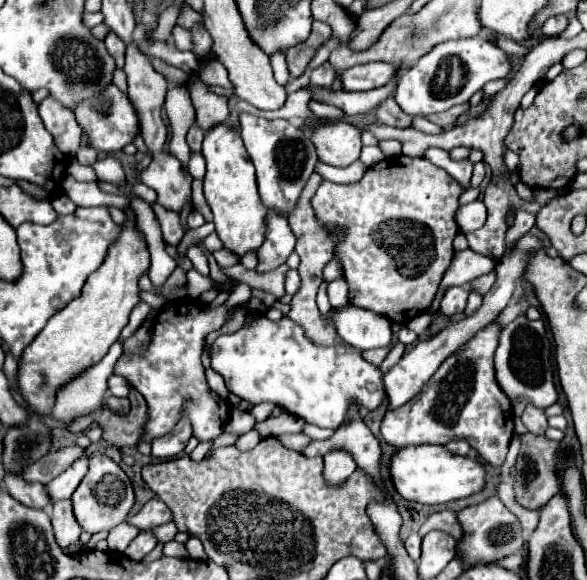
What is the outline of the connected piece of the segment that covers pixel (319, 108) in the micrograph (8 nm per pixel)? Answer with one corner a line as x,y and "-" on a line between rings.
310,102
310,108
314,110
314,114
320,120
340,120
340,118
346,116
336,106
330,106
330,104
324,104
324,102

